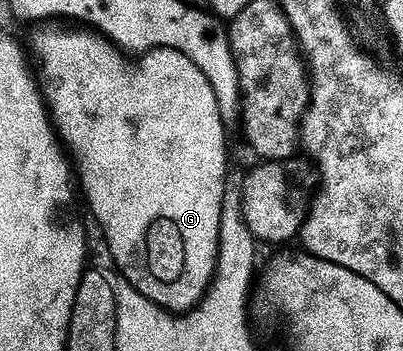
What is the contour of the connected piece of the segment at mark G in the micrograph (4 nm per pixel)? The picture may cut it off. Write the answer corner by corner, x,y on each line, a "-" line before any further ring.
48,19
33,24
26,47
29,52
34,51
37,59
42,63
48,81
41,82
41,96
44,98
51,124
59,140
63,142
66,149
68,144
67,152
74,162
75,176
76,173
80,176
80,185
84,188
88,209
104,232
104,241
108,244
109,255
112,256
111,264
138,292
146,295
146,299
150,299
155,305
160,305
169,311
187,311
204,296
204,290
208,288
212,274
216,272
216,248
220,242
220,212
226,184
224,168
228,165
228,145
224,142
226,126
219,117
214,91
211,90
206,75
202,75
202,71
199,71
186,55
168,46
149,49
137,60
138,65
126,65
124,60
118,58
119,50
109,42
101,38
95,39
94,36
85,35
84,32
76,29
68,31
56,29
52,24
54,23

